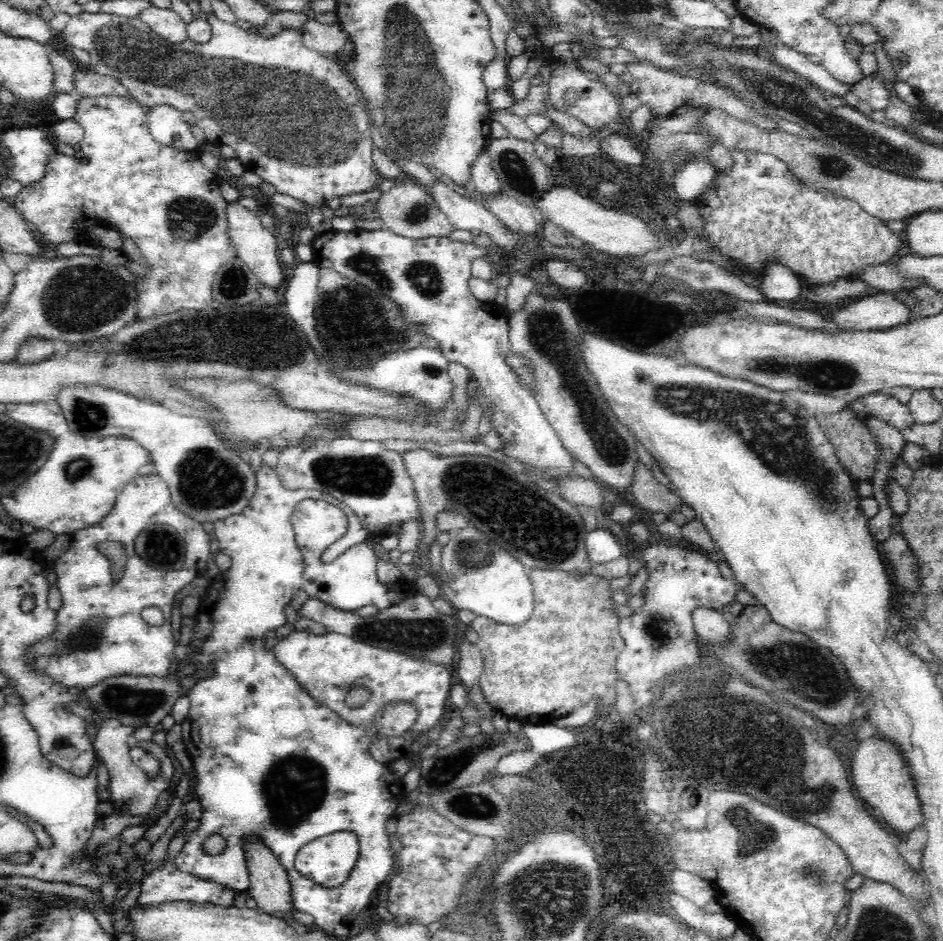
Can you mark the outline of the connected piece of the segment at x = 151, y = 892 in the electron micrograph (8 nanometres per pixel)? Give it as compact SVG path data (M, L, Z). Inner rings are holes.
M164 862L162 870L156 870L144 878L138 904L149 906L160 902L191 901L211 902L228 908L233 905L234 897L233 888L202 880L200 876L178 870L172 862Z

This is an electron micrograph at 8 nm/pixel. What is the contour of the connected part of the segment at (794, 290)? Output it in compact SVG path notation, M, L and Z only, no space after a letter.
M782 263L767 265L762 293L772 300L792 300L798 296L797 276Z

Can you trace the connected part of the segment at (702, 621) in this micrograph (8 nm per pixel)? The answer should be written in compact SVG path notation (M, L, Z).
M698 607L692 614L694 629L701 642L711 642L711 644L726 644L732 636L732 626L725 620L723 613L707 610Z

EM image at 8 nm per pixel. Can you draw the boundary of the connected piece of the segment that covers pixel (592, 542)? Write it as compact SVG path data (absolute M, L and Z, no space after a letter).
M607 527L587 533L584 546L591 566L610 562L622 554L620 542Z

